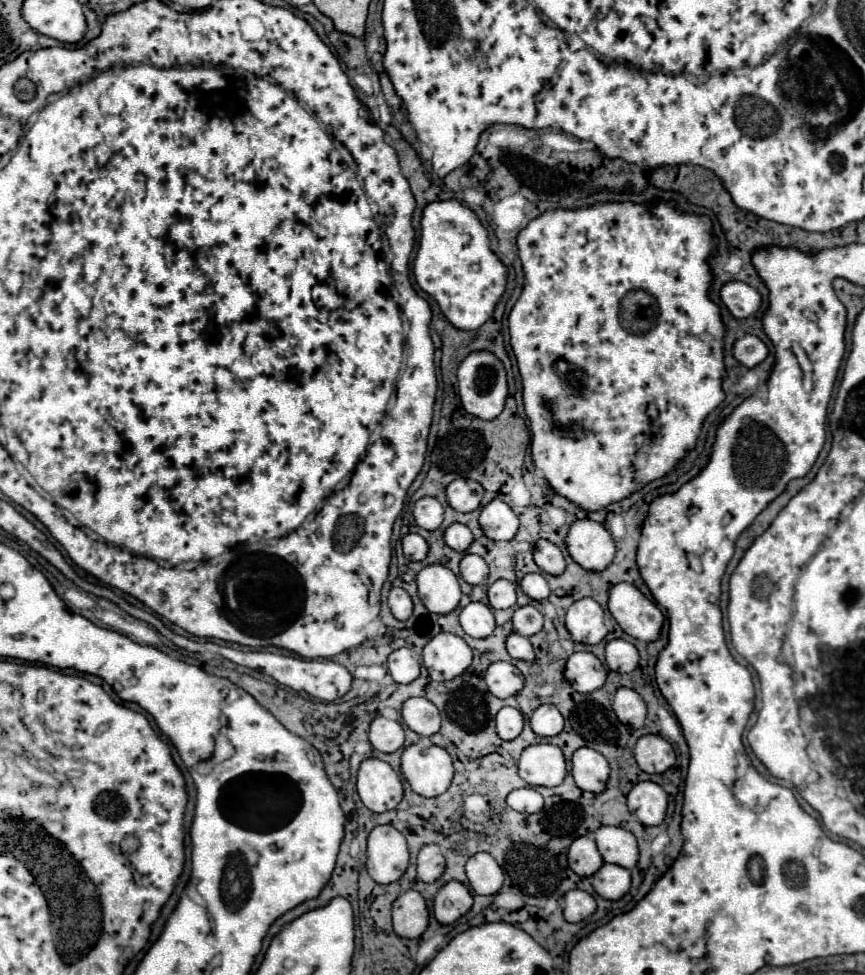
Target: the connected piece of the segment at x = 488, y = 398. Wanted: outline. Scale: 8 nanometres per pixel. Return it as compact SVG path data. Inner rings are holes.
M475 351L467 355L457 369L457 379L459 379L459 397L463 403L463 409L469 415L491 421L503 411L505 399L507 399L507 377L505 377L503 363L493 353Z

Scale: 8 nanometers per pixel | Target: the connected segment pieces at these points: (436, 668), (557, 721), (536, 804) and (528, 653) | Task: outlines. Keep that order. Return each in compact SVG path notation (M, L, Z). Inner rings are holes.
M453 633L435 635L423 649L423 665L433 681L449 681L465 673L473 661L471 647Z
M541 705L531 715L531 727L539 737L555 737L563 731L563 715L555 705Z
M533 787L515 789L507 797L507 805L519 813L537 813L543 807L543 797Z
M511 633L507 639L507 651L513 659L523 659L523 661L535 661L535 653L533 647L529 643L527 637L519 635L519 633Z

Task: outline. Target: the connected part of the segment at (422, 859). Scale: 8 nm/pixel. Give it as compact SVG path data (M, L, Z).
M425 845L417 857L417 875L425 883L435 883L445 871L445 857L437 845Z

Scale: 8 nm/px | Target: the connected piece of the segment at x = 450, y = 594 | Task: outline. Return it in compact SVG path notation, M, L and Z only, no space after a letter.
M427 565L417 575L419 597L423 605L437 615L451 613L461 599L461 589L455 573L443 565Z

